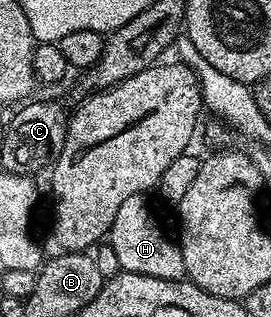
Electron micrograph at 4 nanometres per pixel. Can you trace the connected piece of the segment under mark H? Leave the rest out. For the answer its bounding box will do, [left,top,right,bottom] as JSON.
[107,194,186,280]

